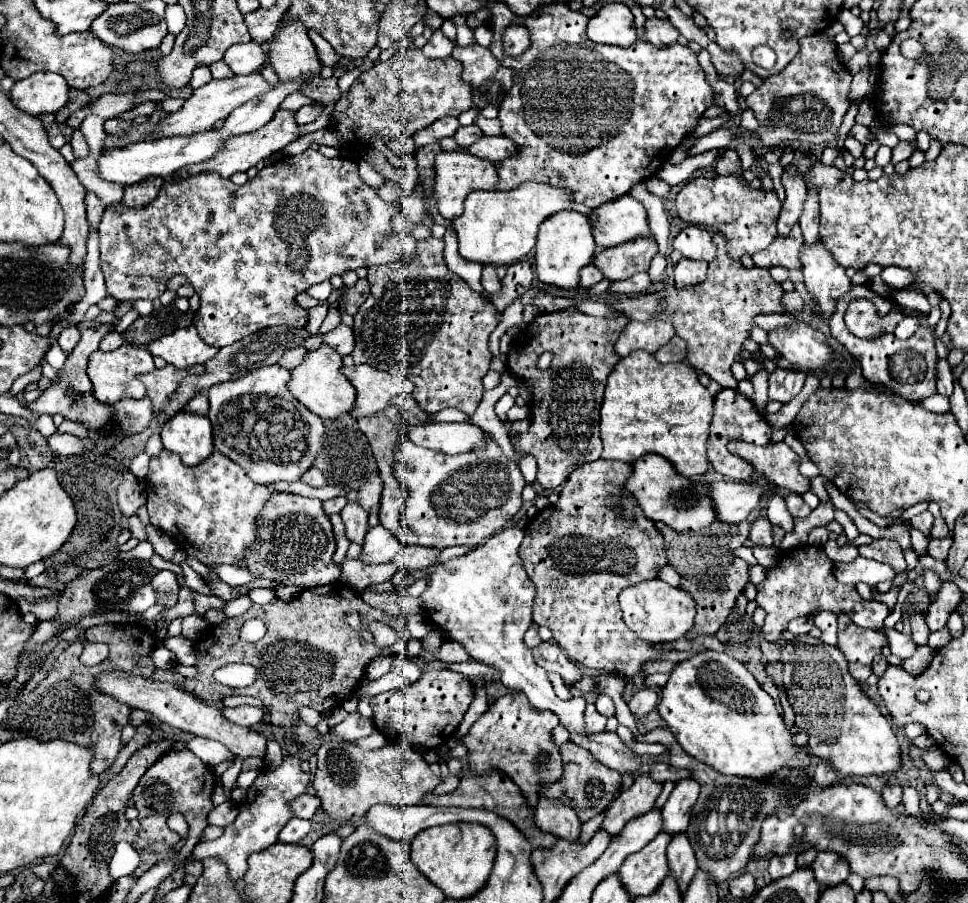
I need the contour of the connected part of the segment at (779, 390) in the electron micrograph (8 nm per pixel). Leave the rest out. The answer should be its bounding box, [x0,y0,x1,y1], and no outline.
[768,368,806,404]

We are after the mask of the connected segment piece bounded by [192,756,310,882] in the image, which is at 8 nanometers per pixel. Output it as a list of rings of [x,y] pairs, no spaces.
[[[286,756],[284,762],[280,764],[280,768],[276,768],[274,772],[260,774],[256,778],[256,782],[248,788],[248,794],[240,804],[238,818],[230,826],[224,828],[224,834],[218,840],[212,840],[212,842],[200,842],[194,848],[192,858],[196,858],[196,860],[204,860],[208,856],[222,858],[226,862],[226,866],[228,866],[230,880],[238,882],[246,874],[248,856],[254,854],[254,852],[266,850],[268,846],[272,846],[278,840],[280,830],[292,818],[290,802],[296,796],[306,792],[308,782],[310,782],[310,774],[300,770],[300,760],[296,756]]]

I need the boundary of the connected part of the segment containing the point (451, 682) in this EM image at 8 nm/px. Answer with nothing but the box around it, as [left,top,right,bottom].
[370,670,474,748]

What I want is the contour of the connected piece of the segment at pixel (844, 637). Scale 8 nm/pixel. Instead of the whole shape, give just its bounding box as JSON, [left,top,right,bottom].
[838,616,886,682]

